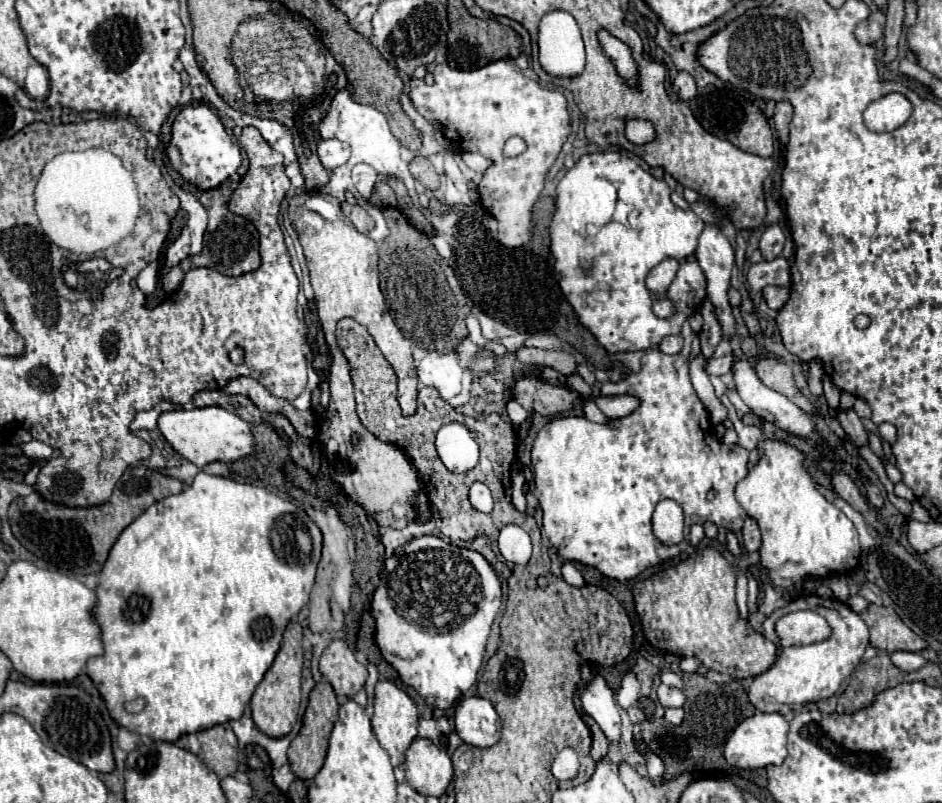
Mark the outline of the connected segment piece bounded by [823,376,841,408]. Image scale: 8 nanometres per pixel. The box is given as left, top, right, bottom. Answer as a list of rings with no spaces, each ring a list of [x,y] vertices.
[[[823,376],[823,388],[825,388],[825,400],[827,400],[827,404],[829,404],[831,408],[837,408],[841,392],[831,384],[831,380],[829,380],[827,376]]]

